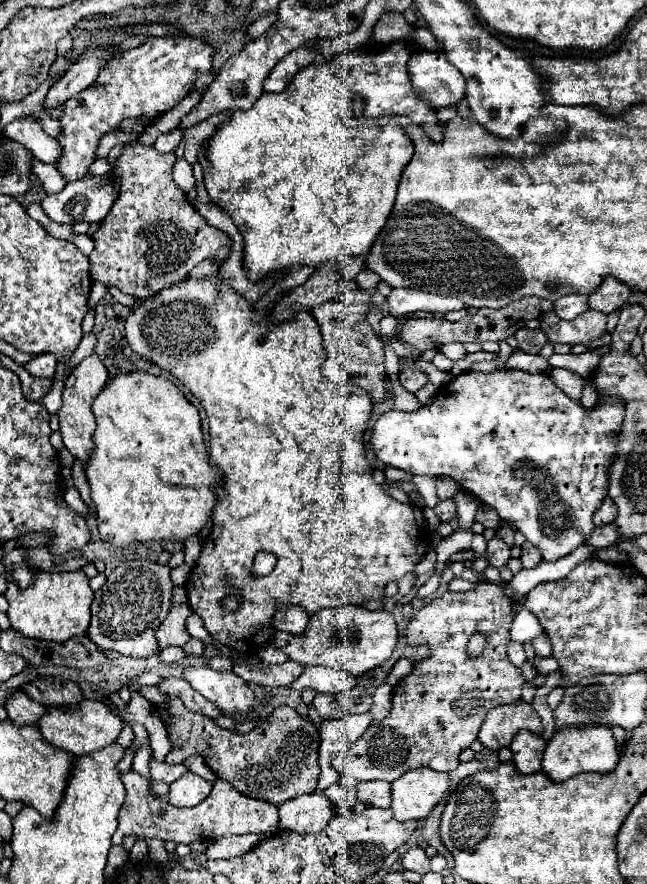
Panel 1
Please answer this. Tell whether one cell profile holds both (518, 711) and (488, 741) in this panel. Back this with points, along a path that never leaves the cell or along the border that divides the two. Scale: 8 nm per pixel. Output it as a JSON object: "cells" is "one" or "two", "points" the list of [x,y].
{"cells":"one","points":[[511,729],[487,732]]}

